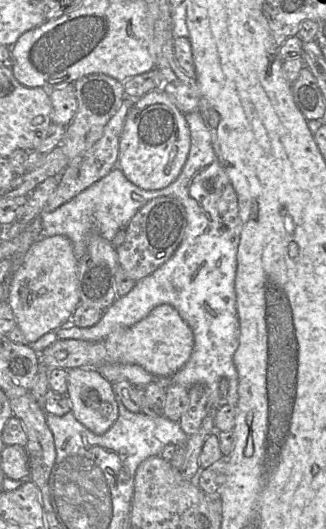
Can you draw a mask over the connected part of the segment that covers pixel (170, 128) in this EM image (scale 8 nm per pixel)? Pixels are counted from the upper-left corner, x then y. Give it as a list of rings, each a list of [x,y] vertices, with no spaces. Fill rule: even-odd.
[[[162,91],[134,99],[122,129],[117,168],[125,177],[144,190],[159,190],[180,175],[191,145],[190,132],[182,113]]]

